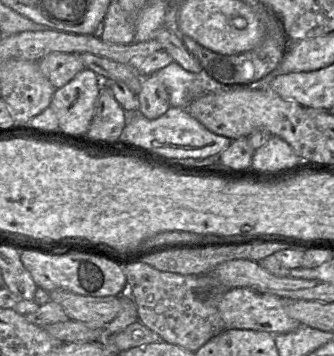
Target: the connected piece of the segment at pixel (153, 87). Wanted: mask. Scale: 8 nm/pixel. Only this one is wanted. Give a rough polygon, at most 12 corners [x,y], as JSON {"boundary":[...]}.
{"boundary":[[143,77],[138,112],[149,120],[171,106],[166,86],[157,77]]}

